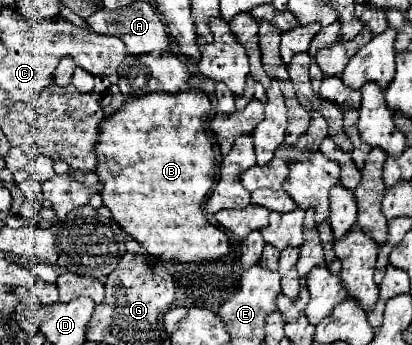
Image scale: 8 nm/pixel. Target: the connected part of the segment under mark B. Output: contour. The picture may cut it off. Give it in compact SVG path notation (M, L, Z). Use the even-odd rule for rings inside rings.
M188 88L180 94L145 94L136 100L127 98L120 110L102 122L96 144L96 172L104 184L100 196L116 222L118 216L128 216L124 224L118 222L120 228L156 260L210 262L220 260L230 252L230 240L226 232L210 224L204 214L206 200L216 180L216 152L206 126L212 118L210 114L210 98L196 88Z

